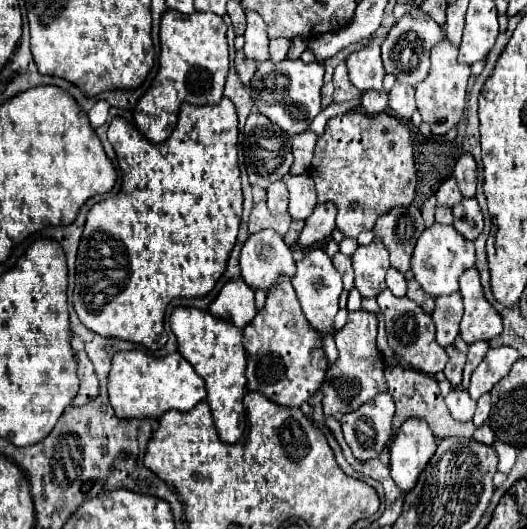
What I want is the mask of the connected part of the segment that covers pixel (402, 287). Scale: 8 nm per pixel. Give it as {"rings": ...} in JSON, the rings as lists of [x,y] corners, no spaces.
{"rings":[[[389,268],[389,272],[387,272],[387,288],[389,288],[395,296],[405,296],[407,280],[405,280],[405,276],[403,276],[397,268]]]}

